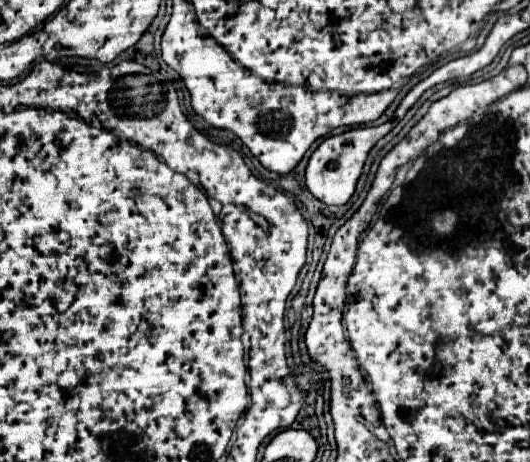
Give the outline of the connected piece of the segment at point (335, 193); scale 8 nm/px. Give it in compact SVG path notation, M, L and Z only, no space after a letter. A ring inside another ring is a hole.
M356 127L356 129L348 129L340 135L326 137L308 161L308 167L306 167L308 191L326 205L344 205L352 197L358 177L362 173L366 155L374 147L376 141L378 141L376 131L366 131L366 127Z

